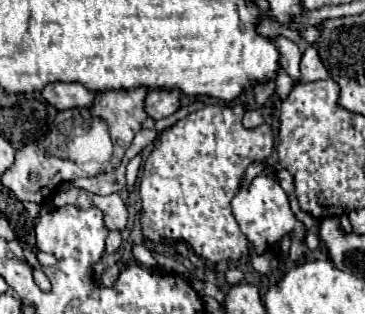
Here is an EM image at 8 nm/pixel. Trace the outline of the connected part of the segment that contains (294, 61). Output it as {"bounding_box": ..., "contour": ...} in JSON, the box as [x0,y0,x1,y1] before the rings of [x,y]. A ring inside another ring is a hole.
{"bounding_box":[274,35,302,83],"contour":[[[278,35],[274,39],[276,39],[276,47],[280,51],[280,63],[284,65],[288,75],[298,83],[300,81],[300,67],[298,67],[298,63],[300,63],[300,57],[302,57],[298,45],[292,43],[290,39],[286,39],[284,35]]]}

